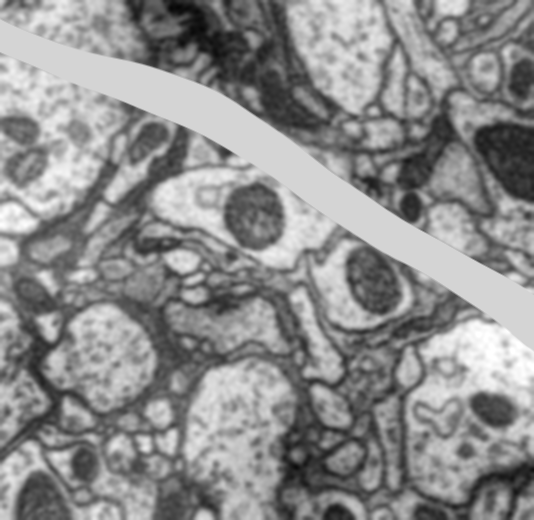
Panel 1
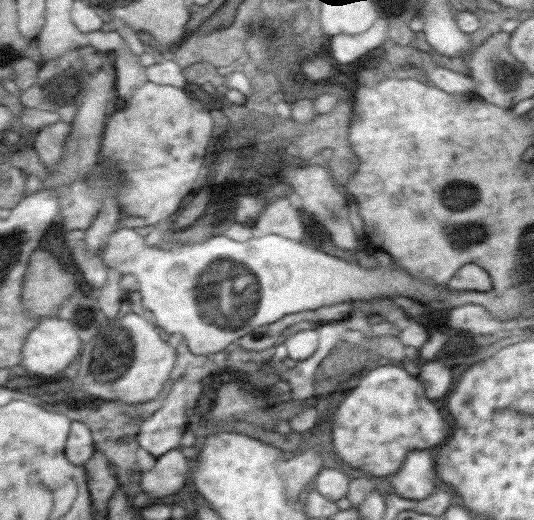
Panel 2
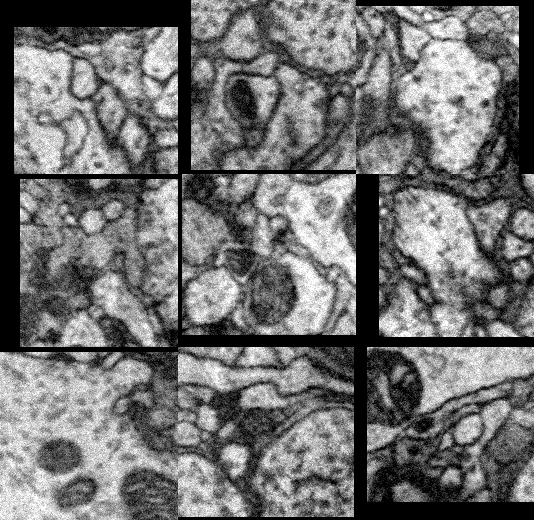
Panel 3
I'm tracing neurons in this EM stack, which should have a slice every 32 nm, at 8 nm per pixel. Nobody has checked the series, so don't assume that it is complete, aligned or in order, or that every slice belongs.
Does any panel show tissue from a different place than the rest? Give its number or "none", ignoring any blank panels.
none

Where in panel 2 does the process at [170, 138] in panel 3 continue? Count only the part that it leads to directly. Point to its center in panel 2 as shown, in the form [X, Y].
[162, 512]

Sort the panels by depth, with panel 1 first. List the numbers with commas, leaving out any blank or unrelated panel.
1, 2, 3

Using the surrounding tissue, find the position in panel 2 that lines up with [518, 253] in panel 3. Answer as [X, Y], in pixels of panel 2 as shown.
[320, 512]

